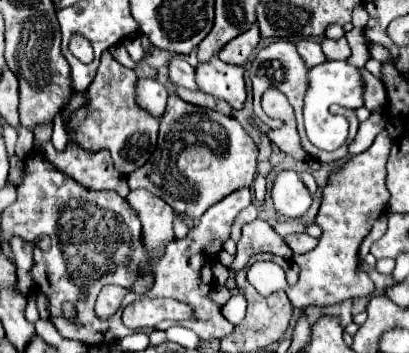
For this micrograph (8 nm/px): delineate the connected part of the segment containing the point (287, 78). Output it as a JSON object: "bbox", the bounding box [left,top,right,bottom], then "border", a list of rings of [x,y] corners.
{"bbox":[250,40,348,162],"border":[[[274,40],[274,42],[270,42],[270,46],[262,48],[262,50],[256,54],[256,58],[252,60],[252,64],[250,64],[250,80],[252,80],[252,92],[254,92],[254,114],[256,114],[268,128],[274,128],[274,122],[262,112],[262,108],[260,108],[260,96],[262,96],[264,90],[268,90],[268,88],[278,88],[278,90],[288,98],[288,102],[292,104],[292,108],[294,108],[294,112],[296,112],[298,134],[300,134],[300,138],[302,138],[304,150],[306,150],[310,156],[314,156],[318,162],[336,162],[336,160],[342,160],[342,158],[348,156],[346,144],[344,144],[342,148],[334,150],[334,152],[326,152],[326,150],[316,148],[316,146],[308,140],[308,136],[306,136],[306,132],[304,132],[304,122],[302,122],[302,98],[304,98],[304,90],[306,90],[306,84],[308,84],[308,76],[306,76],[306,66],[304,66],[302,58],[298,56],[298,52],[296,52],[296,48],[294,48],[292,42],[288,42],[288,40]]]}

